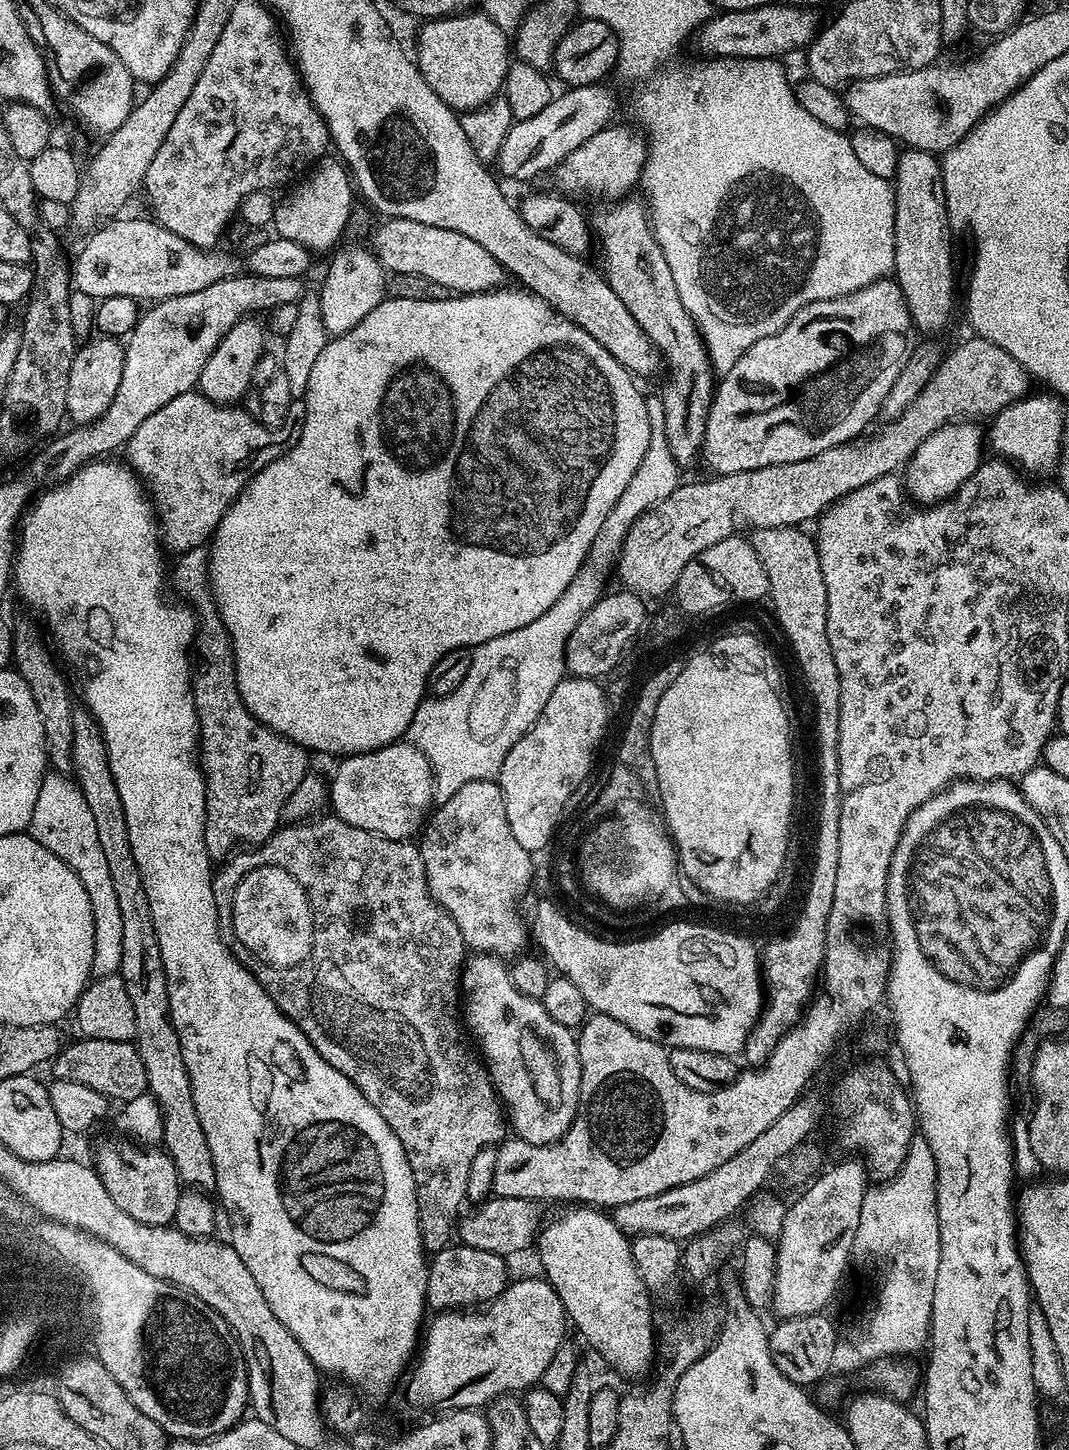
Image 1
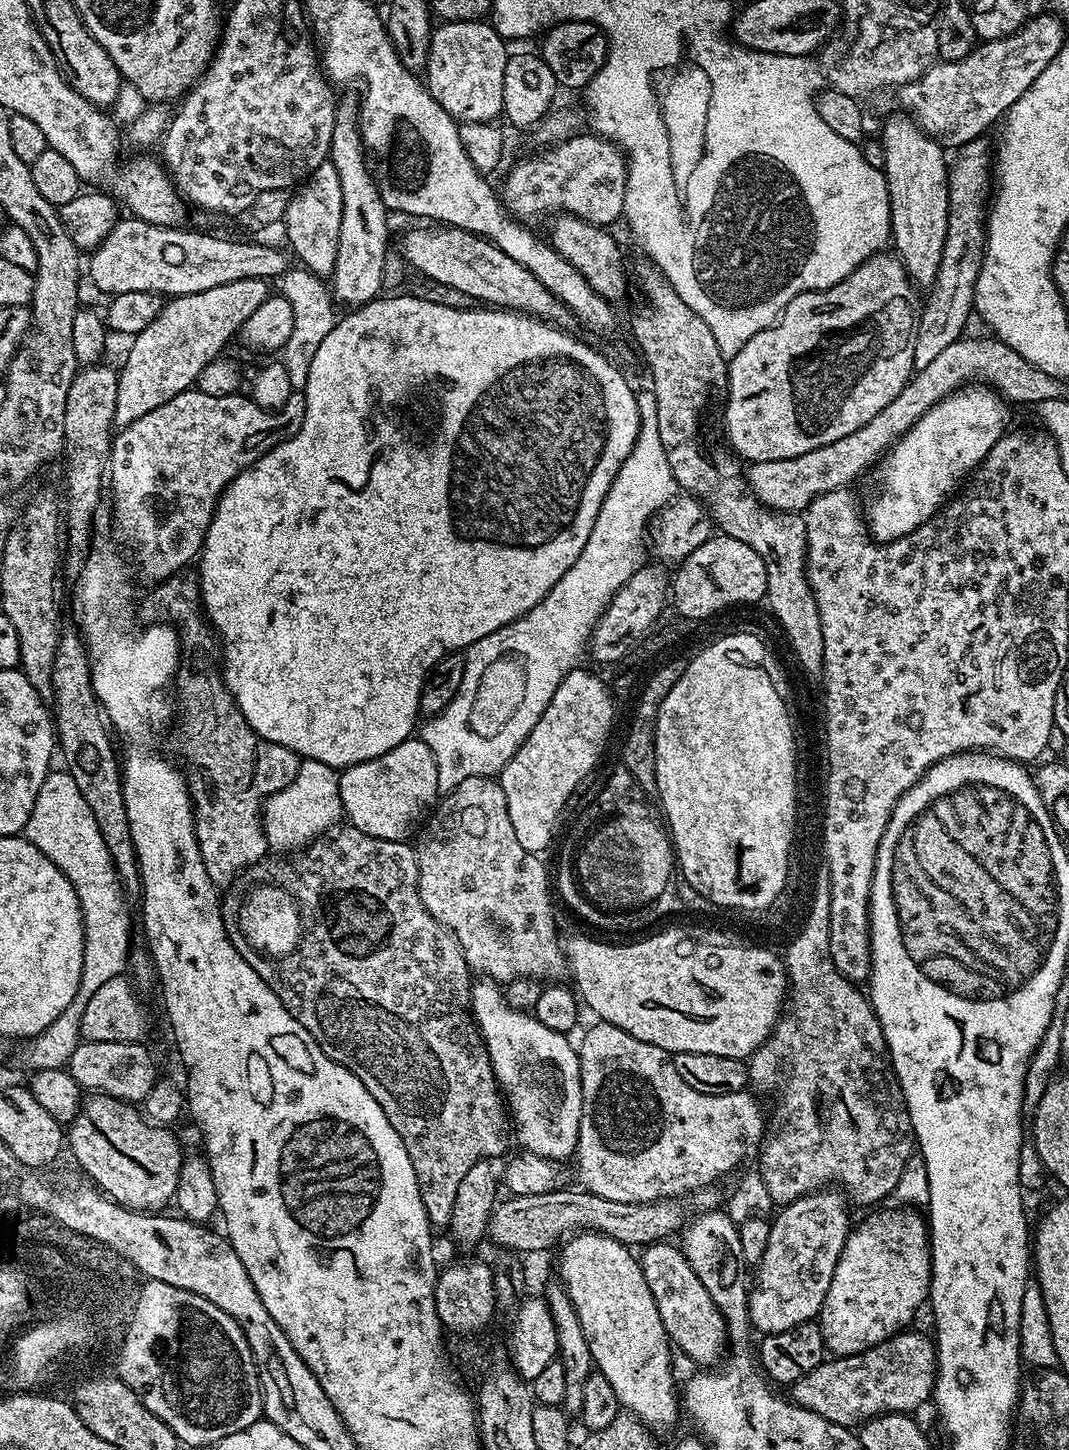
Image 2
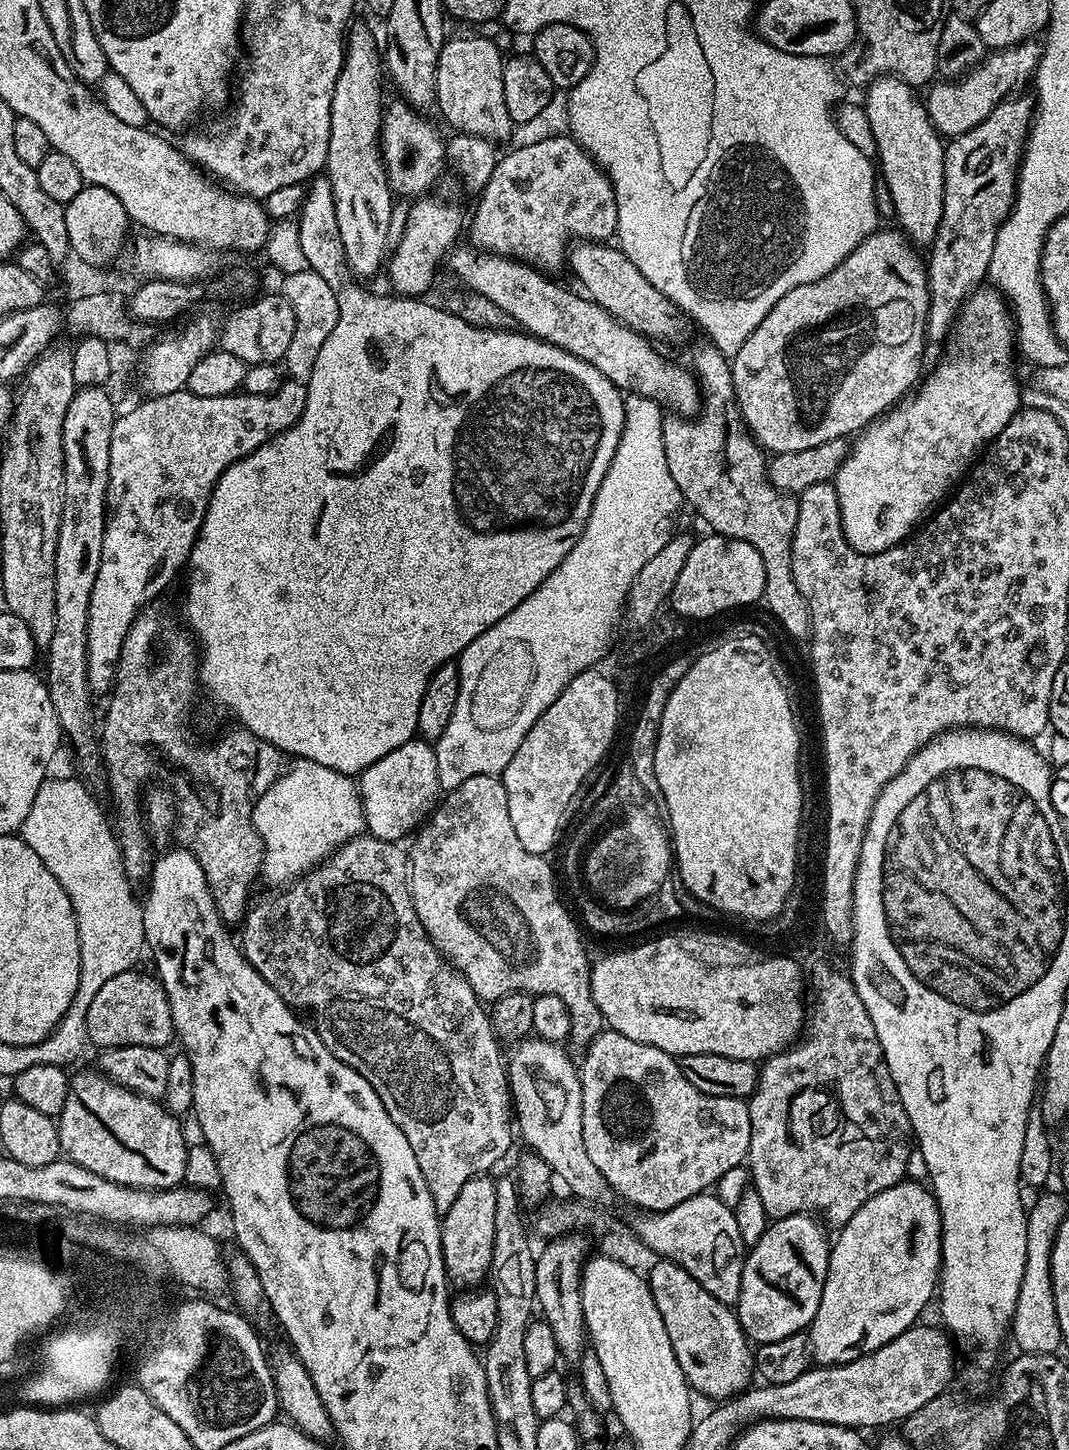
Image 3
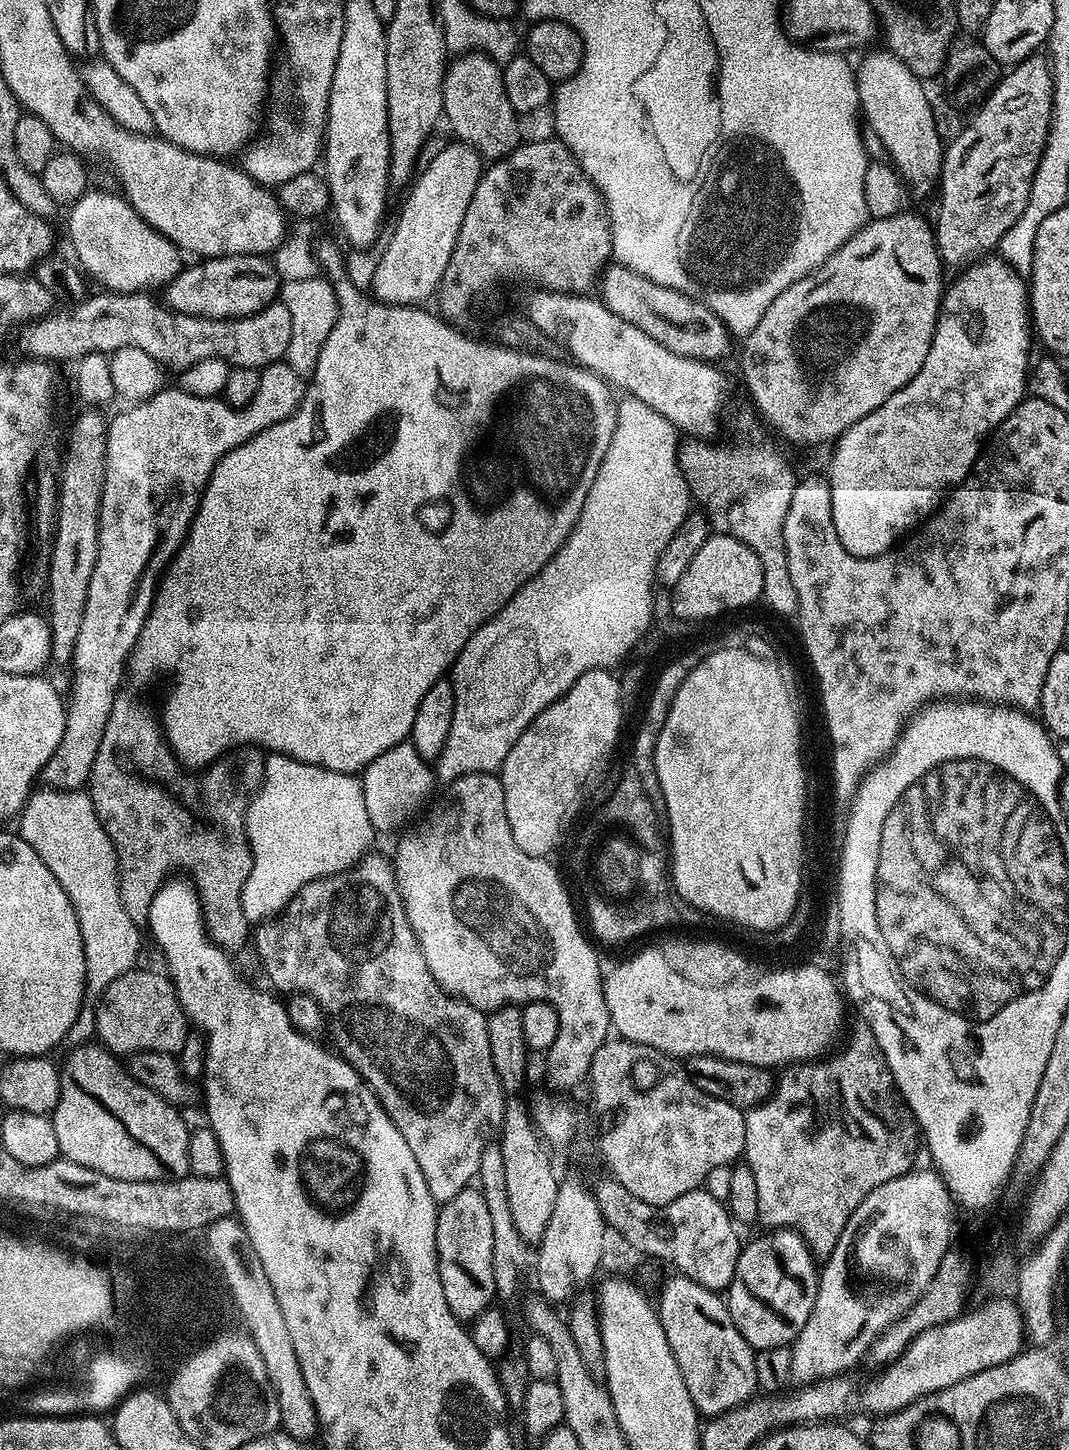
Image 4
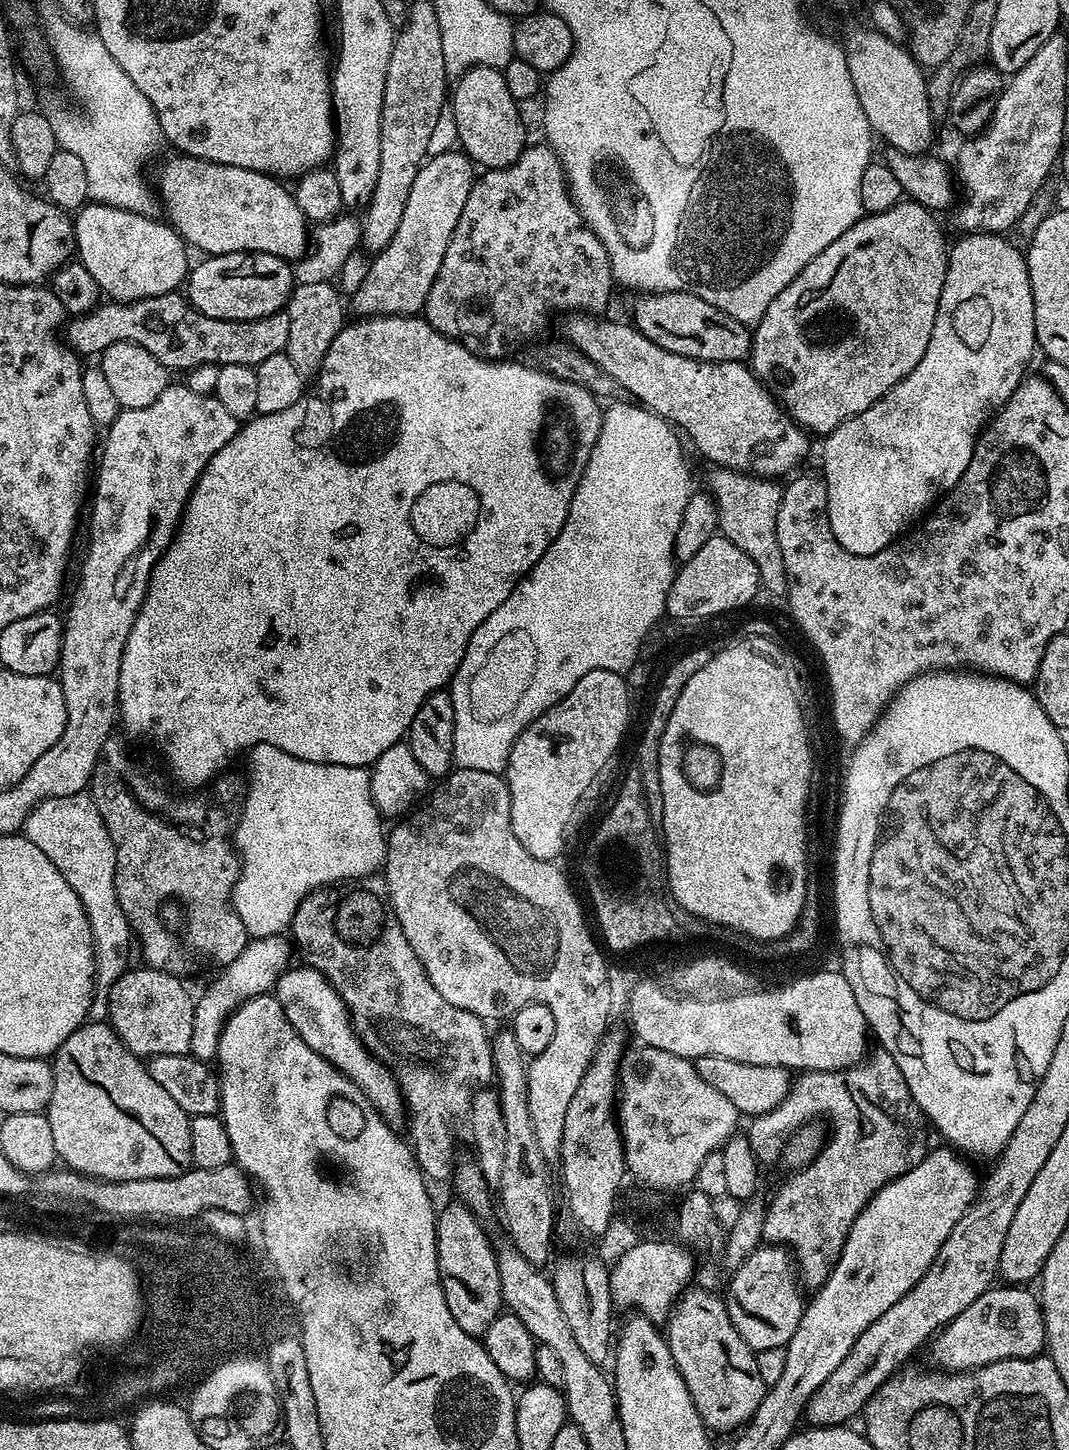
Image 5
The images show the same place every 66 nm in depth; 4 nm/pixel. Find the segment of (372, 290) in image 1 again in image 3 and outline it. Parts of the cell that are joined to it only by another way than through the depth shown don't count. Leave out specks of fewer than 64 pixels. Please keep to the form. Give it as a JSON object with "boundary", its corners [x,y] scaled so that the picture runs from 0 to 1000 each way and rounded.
{"boundary":[[[330,19],[328,21],[325,23],[324,25],[324,32],[322,34],[322,45],[320,46],[320,48],[316,51],[316,57],[312,59],[312,68],[311,68],[311,72],[309,73],[309,101],[307,101],[307,112],[305,114],[305,121],[307,122],[307,125],[309,126],[309,131],[311,132],[311,136],[312,137],[312,148],[316,148],[316,161],[320,161],[320,170],[322,170],[322,174],[324,175],[324,181],[326,181],[326,187],[328,188],[330,191],[338,192],[337,190],[348,190],[352,187],[356,187],[357,183],[361,179],[361,172],[364,170],[363,168],[363,159],[367,157],[367,138],[369,139],[369,133],[367,132],[367,129],[363,128],[363,121],[361,120],[361,117],[359,117],[359,109],[355,104],[355,87],[357,85],[357,71],[355,72],[355,52],[357,55],[357,39],[354,35],[354,30],[352,33],[352,28],[348,26],[348,22],[344,19],[333,19]]]}

